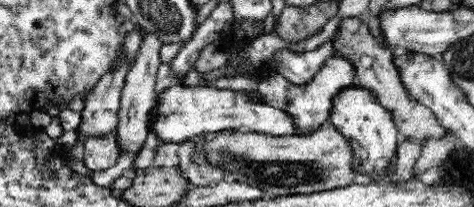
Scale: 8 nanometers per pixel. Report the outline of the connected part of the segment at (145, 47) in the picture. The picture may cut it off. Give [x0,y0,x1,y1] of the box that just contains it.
[91,32,162,188]

